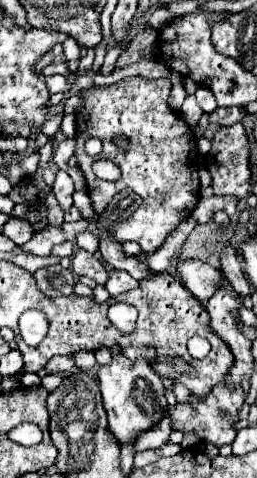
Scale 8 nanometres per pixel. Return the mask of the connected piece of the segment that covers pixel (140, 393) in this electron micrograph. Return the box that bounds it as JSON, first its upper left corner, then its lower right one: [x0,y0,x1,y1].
[98,354,168,442]

